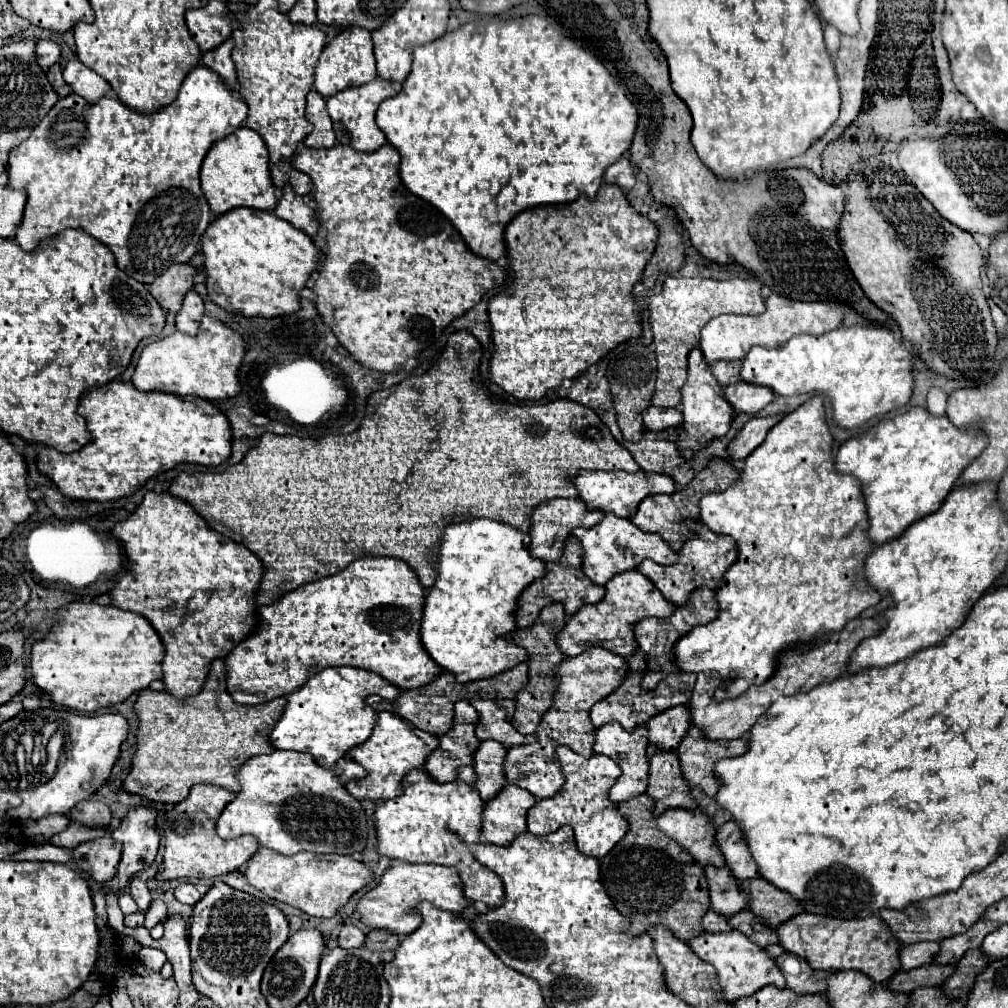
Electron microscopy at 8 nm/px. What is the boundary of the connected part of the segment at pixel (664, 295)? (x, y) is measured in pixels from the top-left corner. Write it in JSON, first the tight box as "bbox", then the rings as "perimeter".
{"bbox":[650,277,764,407],"perimeter":[[[668,277],[662,293],[650,299],[650,325],[654,333],[656,357],[658,357],[658,381],[652,405],[678,407],[682,399],[682,385],[686,381],[688,353],[700,345],[702,327],[724,313],[736,315],[760,315],[764,311],[762,283],[754,277],[730,277],[724,281],[704,277]]]}

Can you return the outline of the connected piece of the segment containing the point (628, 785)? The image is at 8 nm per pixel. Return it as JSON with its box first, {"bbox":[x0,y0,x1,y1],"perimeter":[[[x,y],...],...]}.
{"bbox":[594,723,648,803],"perimeter":[[[612,723],[612,725],[604,725],[596,731],[594,751],[602,753],[602,755],[608,755],[610,759],[614,759],[622,767],[622,777],[610,789],[610,801],[612,803],[624,803],[624,801],[630,801],[632,797],[638,797],[638,795],[646,793],[646,787],[648,787],[646,747],[648,747],[648,729],[644,725],[636,727],[634,731],[626,731],[626,729],[622,729],[620,723]]]}

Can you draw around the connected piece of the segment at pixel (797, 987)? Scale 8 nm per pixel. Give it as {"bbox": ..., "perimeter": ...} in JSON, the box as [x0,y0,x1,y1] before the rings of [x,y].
{"bbox":[786,959,826,993],"perimeter":[[[798,959],[802,969],[800,969],[800,975],[786,975],[786,987],[796,991],[796,993],[822,993],[826,991],[826,979],[816,979],[814,975],[814,969],[804,961],[804,959]]]}

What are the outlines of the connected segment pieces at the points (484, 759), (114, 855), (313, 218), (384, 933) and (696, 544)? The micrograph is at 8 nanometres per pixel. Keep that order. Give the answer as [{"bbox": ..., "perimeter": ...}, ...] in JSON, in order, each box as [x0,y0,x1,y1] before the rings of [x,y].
[{"bbox":[474,741,508,801],"perimeter":[[[482,741],[480,749],[474,753],[474,769],[478,773],[476,789],[484,801],[492,801],[506,785],[504,777],[504,757],[508,749],[498,741]]]},{"bbox":[74,835,122,883],"perimeter":[[[110,835],[82,843],[74,849],[74,861],[80,871],[90,875],[96,883],[108,883],[116,871],[122,857],[122,843],[114,841]]]},{"bbox":[274,185,320,239],"perimeter":[[[286,185],[284,195],[282,195],[278,207],[274,209],[274,213],[278,217],[286,219],[288,223],[292,223],[296,229],[308,233],[312,239],[318,235],[320,223],[318,223],[316,211],[310,205],[306,205],[306,201],[300,195],[296,195],[290,185]]]},{"bbox":[366,929,400,951],"perimeter":[[[374,929],[368,933],[366,945],[370,951],[386,951],[386,949],[398,949],[400,941],[398,935],[388,931],[388,929]]]},{"bbox":[638,521,738,605],"perimeter":[[[688,521],[688,527],[694,531],[694,535],[678,551],[678,563],[664,567],[664,565],[658,565],[658,563],[646,559],[638,567],[638,571],[644,573],[662,591],[662,595],[676,605],[686,605],[690,599],[690,593],[704,587],[704,585],[710,589],[716,589],[720,585],[724,573],[728,571],[728,567],[738,561],[738,547],[736,547],[736,541],[732,537],[716,535],[710,529],[706,529],[706,525],[702,525],[702,523]]]}]

